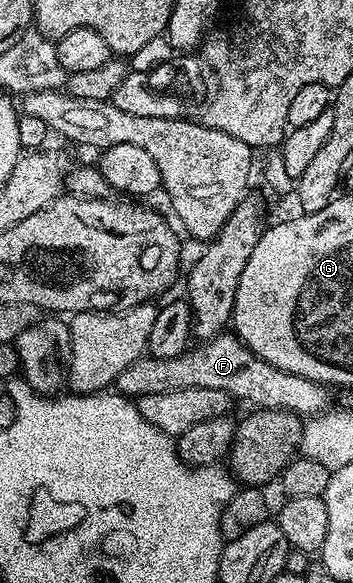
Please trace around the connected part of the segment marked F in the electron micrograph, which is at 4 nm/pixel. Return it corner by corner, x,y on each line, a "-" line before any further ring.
222,333
214,339
206,339
200,345
185,350
181,355
170,359
142,357
135,360
123,373
119,373
115,387
120,394
139,400
147,393
175,393
183,389
223,389
234,401
241,399
253,409
266,411
279,409
290,411
302,417
320,415
330,410
330,388
323,383
316,383
307,377
275,369
269,363
257,358
236,334

